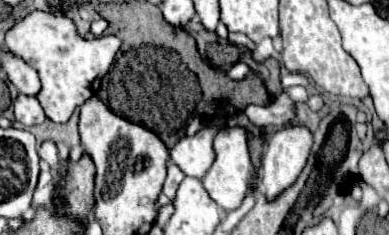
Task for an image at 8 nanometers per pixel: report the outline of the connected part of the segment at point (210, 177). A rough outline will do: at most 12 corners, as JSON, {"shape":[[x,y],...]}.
{"shape":[[223,127],[203,177],[211,199],[233,211],[251,177],[245,127]]}

